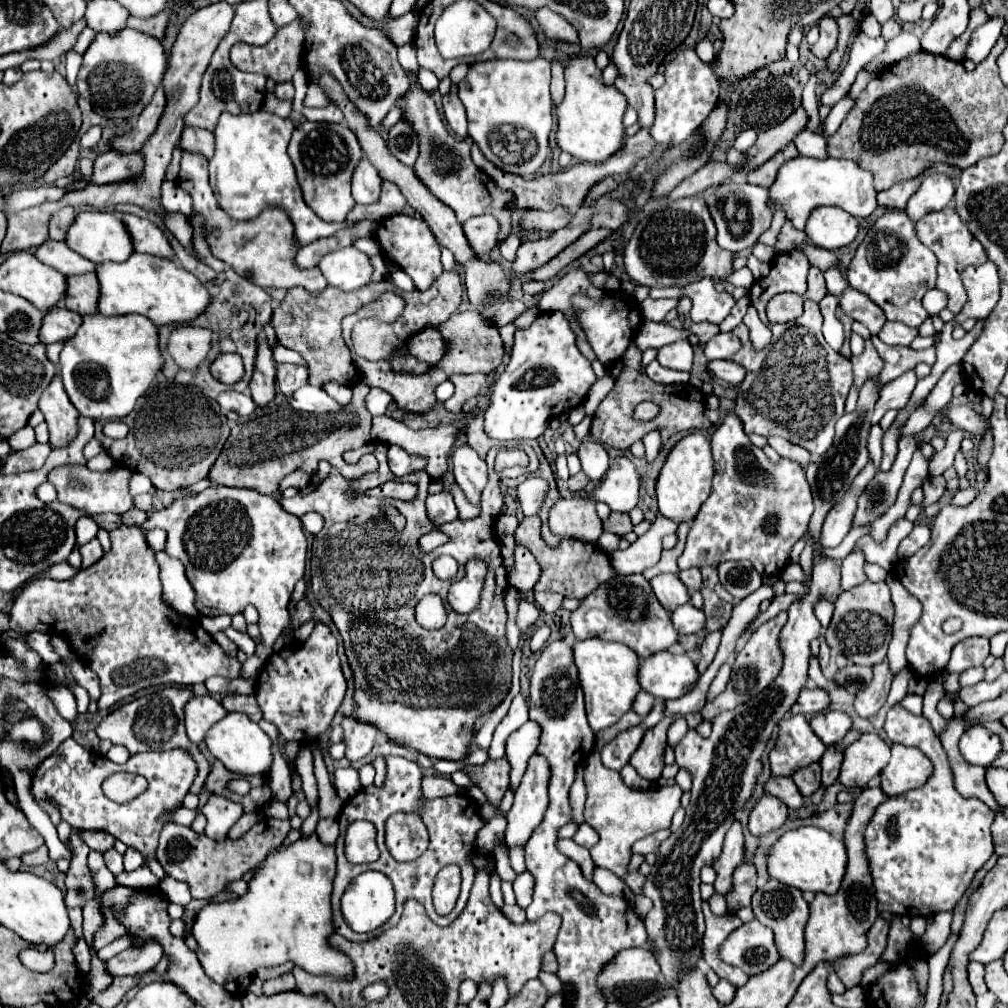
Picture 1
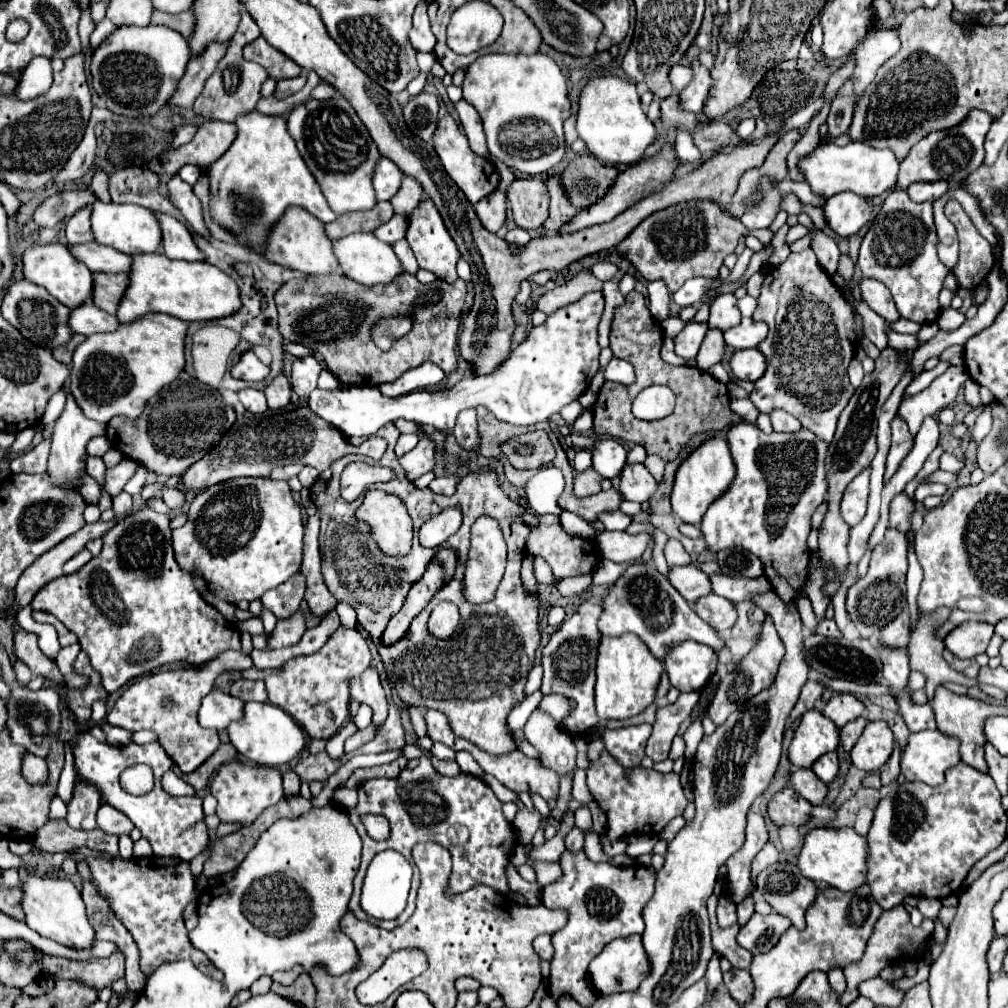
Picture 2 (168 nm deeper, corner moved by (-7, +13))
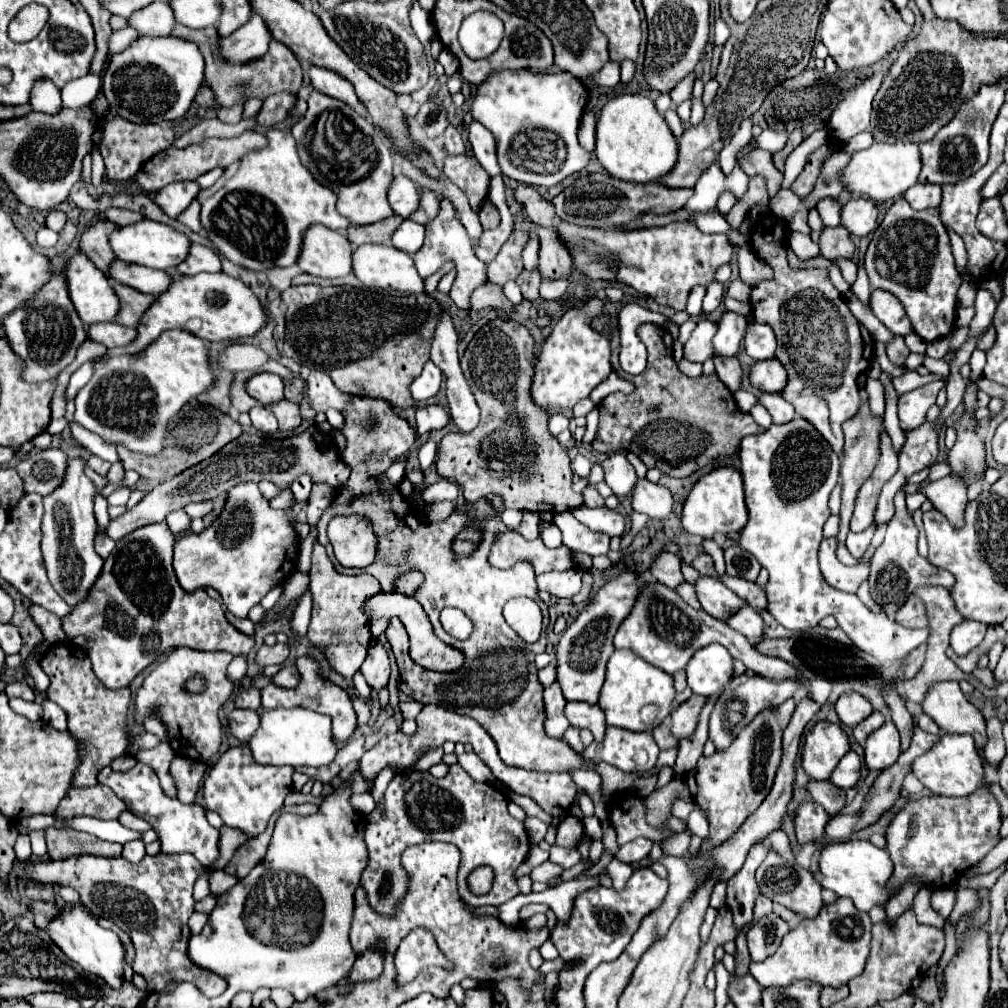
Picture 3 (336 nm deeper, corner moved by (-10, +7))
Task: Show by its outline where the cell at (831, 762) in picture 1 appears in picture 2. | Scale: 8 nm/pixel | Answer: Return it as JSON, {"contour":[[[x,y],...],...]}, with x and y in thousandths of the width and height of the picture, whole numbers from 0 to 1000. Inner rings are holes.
{"contour":[[[849,712],[849,714],[845,714],[845,716],[841,716],[839,720],[833,722],[833,736],[835,736],[835,740],[837,740],[839,746],[845,744],[845,740],[853,732],[855,724],[859,722],[859,718],[861,718],[859,712]]]}

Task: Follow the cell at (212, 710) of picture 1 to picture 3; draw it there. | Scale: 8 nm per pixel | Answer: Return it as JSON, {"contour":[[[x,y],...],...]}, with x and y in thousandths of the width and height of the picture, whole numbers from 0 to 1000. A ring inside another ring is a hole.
{"contour":[[[231,704],[227,708],[227,724],[229,728],[237,734],[237,736],[245,736],[251,728],[253,728],[253,722],[257,720],[257,708],[253,704]]]}

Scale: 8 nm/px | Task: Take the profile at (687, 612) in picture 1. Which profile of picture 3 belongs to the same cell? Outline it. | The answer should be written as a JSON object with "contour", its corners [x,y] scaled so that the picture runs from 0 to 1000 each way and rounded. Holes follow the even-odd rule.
{"contour":[[[735,601],[731,607],[725,607],[719,619],[731,627],[735,627],[739,633],[755,635],[757,631],[757,615],[751,605],[745,601]]]}

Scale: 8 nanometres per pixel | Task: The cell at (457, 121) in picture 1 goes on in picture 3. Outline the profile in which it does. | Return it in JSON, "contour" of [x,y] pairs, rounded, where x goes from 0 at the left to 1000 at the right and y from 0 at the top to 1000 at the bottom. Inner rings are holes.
{"contour":[[[473,119],[467,121],[465,125],[465,141],[469,145],[469,153],[473,161],[479,165],[479,169],[485,175],[497,173],[497,167],[493,163],[493,153],[491,153],[491,137],[489,133]]]}

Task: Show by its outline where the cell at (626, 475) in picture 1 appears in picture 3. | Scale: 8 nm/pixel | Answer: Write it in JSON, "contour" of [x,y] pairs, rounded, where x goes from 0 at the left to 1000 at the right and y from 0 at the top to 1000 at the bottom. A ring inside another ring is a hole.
{"contour":[[[636,474],[628,484],[626,502],[630,508],[638,508],[648,516],[656,516],[664,512],[668,504],[668,492],[662,484]]]}

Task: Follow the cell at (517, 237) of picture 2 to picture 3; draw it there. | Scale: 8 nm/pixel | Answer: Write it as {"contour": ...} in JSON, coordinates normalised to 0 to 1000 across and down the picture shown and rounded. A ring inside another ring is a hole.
{"contour":[[[509,228],[505,234],[505,238],[497,244],[495,252],[491,254],[491,258],[485,262],[485,278],[489,282],[499,284],[505,278],[511,278],[517,270],[519,270],[519,246],[523,244],[525,234],[519,228]]]}

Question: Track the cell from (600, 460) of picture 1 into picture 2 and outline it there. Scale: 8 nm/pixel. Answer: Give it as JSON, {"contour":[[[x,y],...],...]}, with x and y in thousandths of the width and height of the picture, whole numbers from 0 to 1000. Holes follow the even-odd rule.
{"contour":[[[609,435],[595,437],[587,444],[587,462],[597,474],[607,476],[615,472],[615,466],[621,462],[621,450],[623,448],[613,437]]]}

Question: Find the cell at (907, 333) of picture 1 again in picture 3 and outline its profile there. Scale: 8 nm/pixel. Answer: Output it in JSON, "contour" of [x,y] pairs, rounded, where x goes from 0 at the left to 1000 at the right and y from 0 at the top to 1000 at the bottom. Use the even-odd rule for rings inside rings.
{"contour":[[[908,329],[898,333],[898,341],[902,343],[904,349],[918,349],[918,343],[920,343],[920,339],[916,335],[912,335]]]}

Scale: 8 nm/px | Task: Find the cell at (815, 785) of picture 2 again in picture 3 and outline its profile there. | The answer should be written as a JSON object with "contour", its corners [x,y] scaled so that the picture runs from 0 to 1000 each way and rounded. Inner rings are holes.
{"contour":[[[805,774],[801,778],[801,786],[803,790],[814,798],[824,810],[832,808],[834,802],[838,800],[838,784],[826,780],[824,776],[811,776],[811,774]]]}

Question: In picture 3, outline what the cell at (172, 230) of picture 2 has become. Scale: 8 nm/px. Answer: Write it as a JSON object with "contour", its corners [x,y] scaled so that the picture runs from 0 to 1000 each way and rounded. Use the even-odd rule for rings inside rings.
{"contour":[[[189,242],[186,256],[176,264],[178,272],[197,272],[197,270],[219,270],[217,254],[211,250],[211,246]]]}

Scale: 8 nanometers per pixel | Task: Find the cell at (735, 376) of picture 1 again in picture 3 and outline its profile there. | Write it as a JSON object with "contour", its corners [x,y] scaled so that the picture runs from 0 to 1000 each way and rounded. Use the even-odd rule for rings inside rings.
{"contour":[[[753,357],[743,367],[745,383],[753,385],[755,389],[775,389],[777,381],[781,377],[781,371],[777,369],[777,363],[773,357]]]}

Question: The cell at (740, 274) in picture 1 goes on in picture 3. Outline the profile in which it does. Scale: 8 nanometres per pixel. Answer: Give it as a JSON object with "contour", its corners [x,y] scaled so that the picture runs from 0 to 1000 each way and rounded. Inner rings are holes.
{"contour":[[[707,280],[705,284],[701,284],[701,294],[697,298],[697,310],[699,312],[707,310],[715,302],[715,296],[717,296],[717,282],[715,280]]]}

